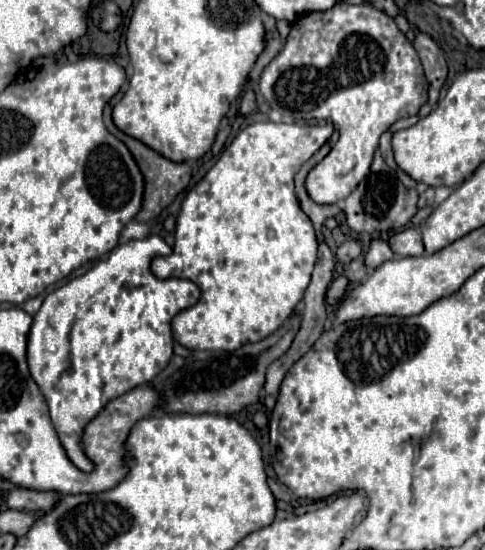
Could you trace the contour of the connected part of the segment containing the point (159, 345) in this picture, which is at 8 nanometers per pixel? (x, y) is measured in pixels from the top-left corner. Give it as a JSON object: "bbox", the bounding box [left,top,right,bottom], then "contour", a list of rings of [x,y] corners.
{"bbox":[28,235,200,471],"contour":[[[158,235],[122,243],[110,253],[108,259],[98,261],[84,275],[74,277],[56,291],[52,291],[36,313],[36,321],[32,323],[28,335],[30,375],[38,383],[50,407],[52,425],[66,451],[66,457],[82,471],[92,469],[92,463],[88,461],[88,457],[84,457],[84,451],[80,449],[80,429],[84,429],[84,425],[92,417],[96,417],[96,413],[100,413],[100,409],[104,409],[108,401],[128,393],[138,385],[148,383],[168,365],[174,345],[170,321],[178,311],[192,307],[200,297],[200,289],[190,280],[158,279],[152,275],[152,259],[156,255],[171,253],[172,249]]]}

